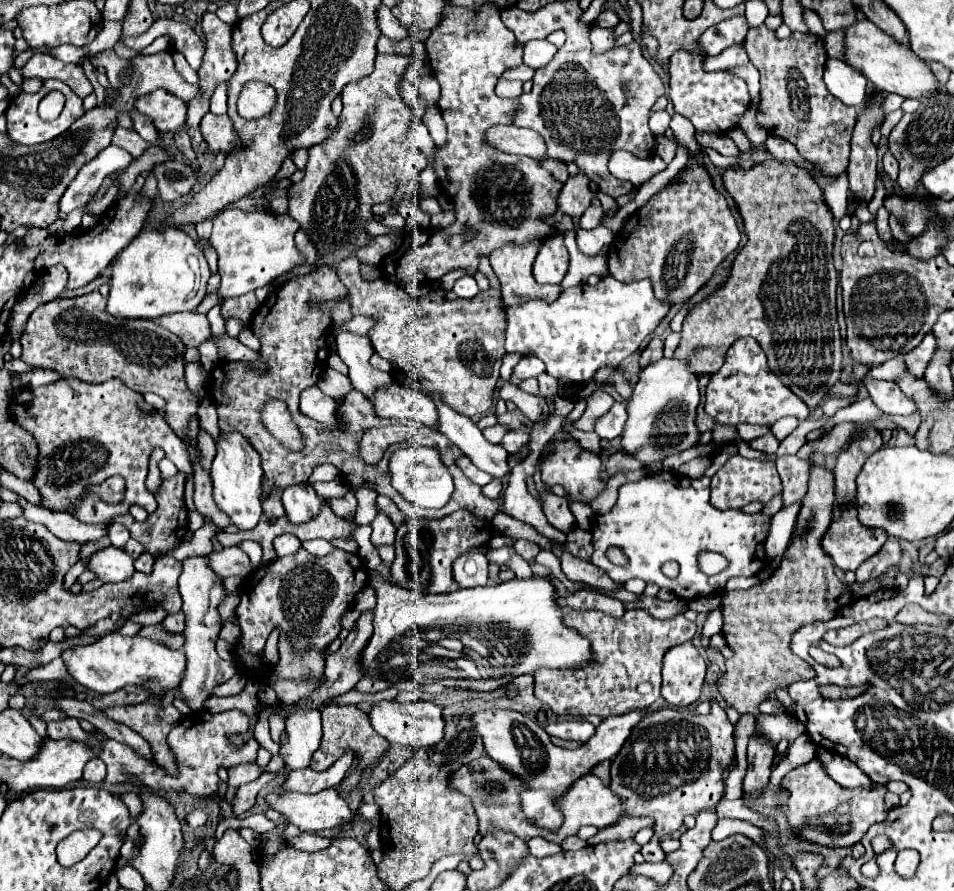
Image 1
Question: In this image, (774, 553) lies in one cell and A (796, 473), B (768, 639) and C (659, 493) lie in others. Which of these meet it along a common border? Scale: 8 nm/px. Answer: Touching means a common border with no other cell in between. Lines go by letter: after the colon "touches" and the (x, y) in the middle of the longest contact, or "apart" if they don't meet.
A: touches (792, 503)
B: touches (785, 552)
C: touches (766, 541)

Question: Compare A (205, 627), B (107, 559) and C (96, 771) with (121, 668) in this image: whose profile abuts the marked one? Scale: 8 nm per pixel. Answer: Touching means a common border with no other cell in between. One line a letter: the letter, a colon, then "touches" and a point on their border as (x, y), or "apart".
A: touches (184, 667)
B: apart
C: apart

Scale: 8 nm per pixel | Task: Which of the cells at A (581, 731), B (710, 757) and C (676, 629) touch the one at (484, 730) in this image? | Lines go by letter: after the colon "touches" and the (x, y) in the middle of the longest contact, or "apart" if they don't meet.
A: touches (545, 732)
B: touches (629, 735)
C: touches (626, 713)

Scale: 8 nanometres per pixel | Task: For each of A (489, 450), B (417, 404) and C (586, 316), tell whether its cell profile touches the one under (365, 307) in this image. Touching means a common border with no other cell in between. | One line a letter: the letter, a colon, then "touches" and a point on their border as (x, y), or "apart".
A: touches (451, 407)
B: touches (411, 388)
C: touches (504, 331)

